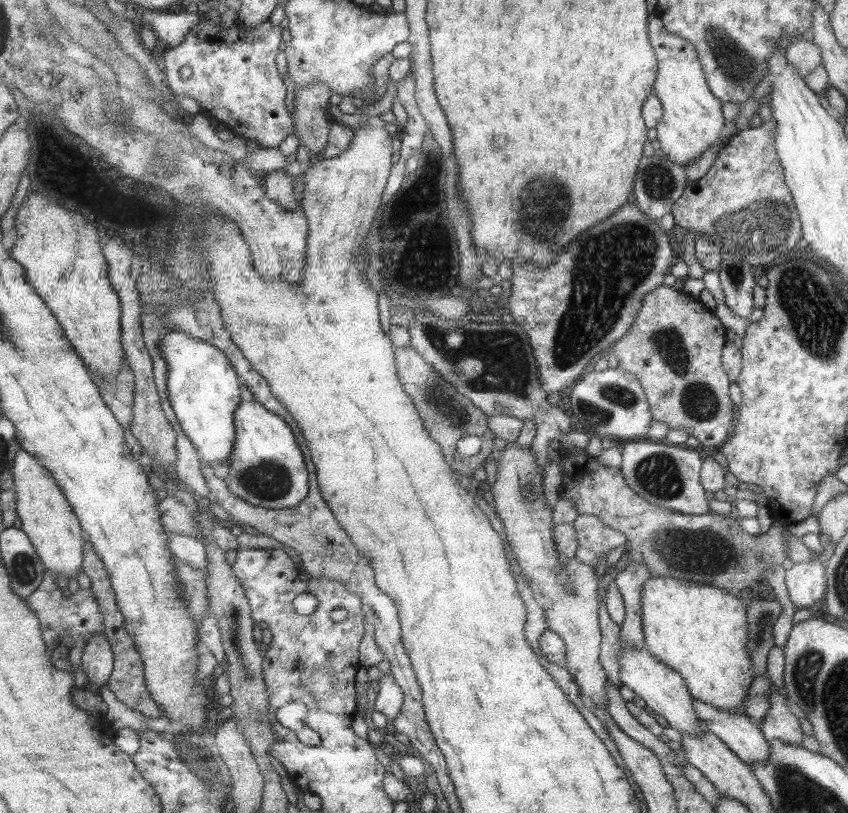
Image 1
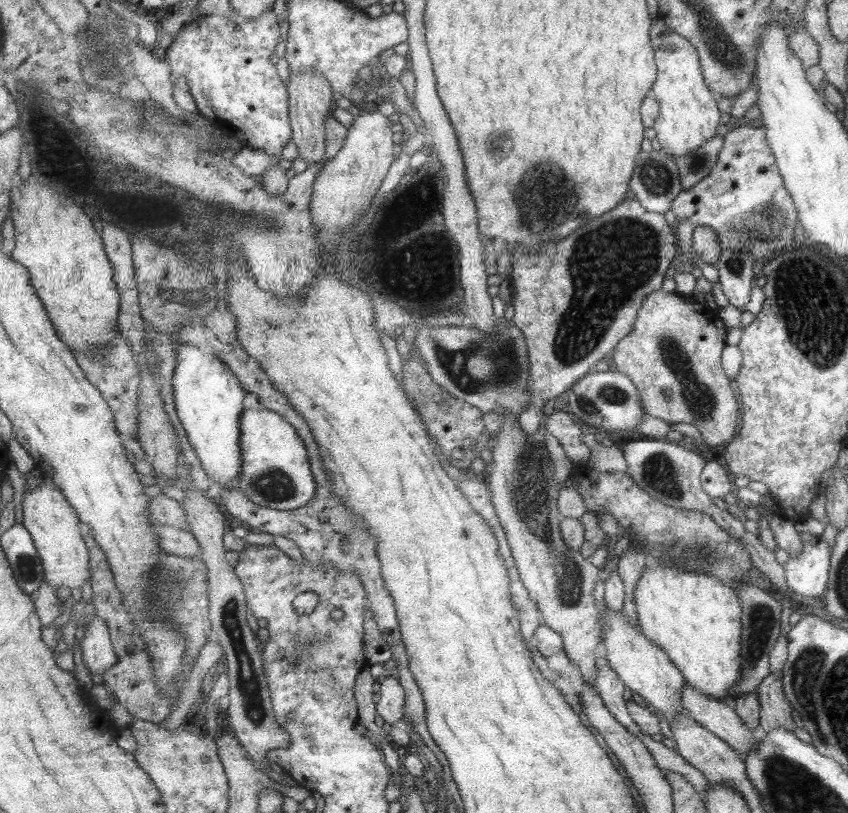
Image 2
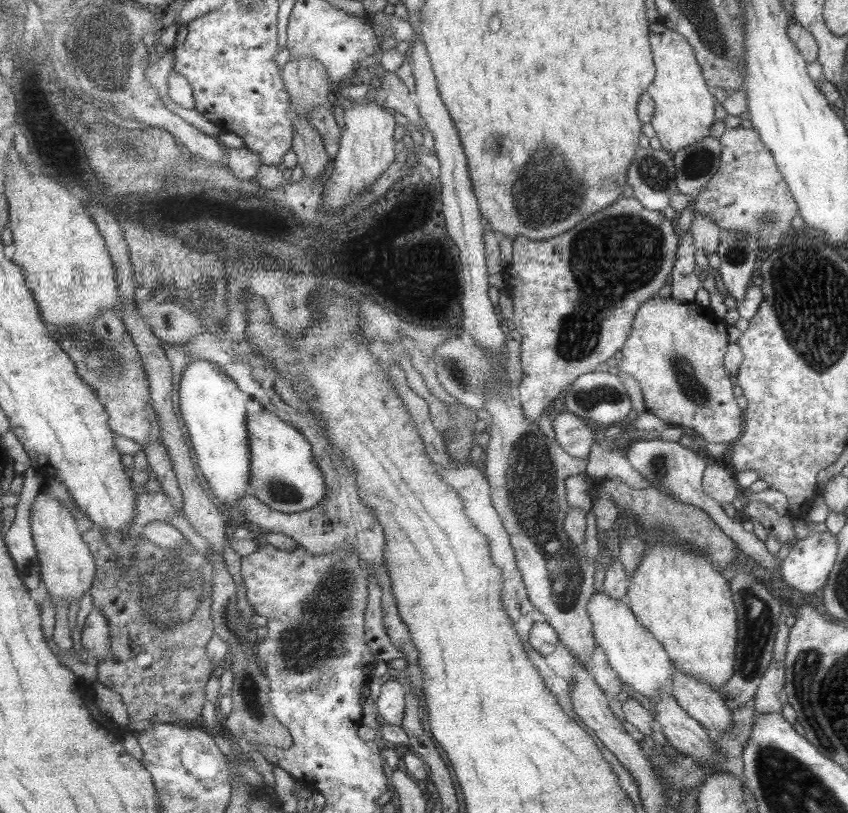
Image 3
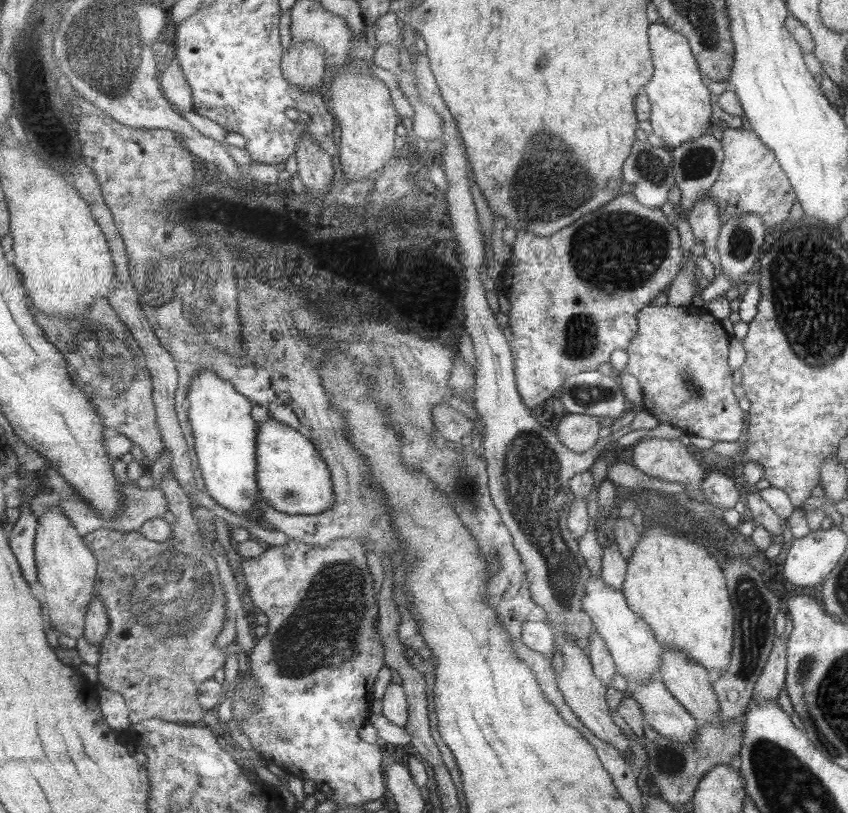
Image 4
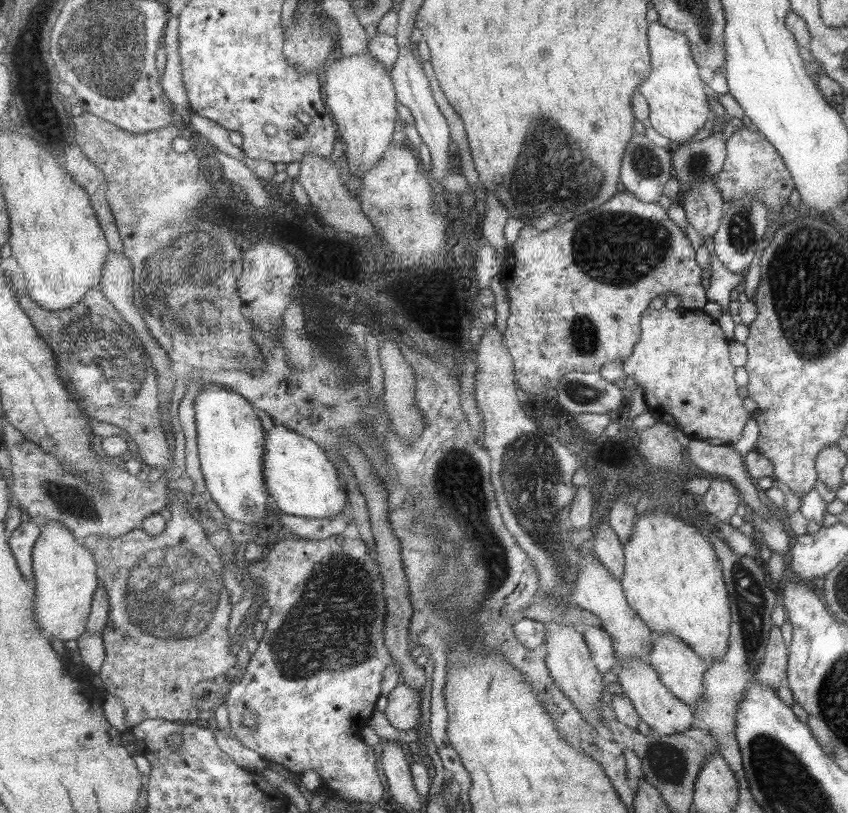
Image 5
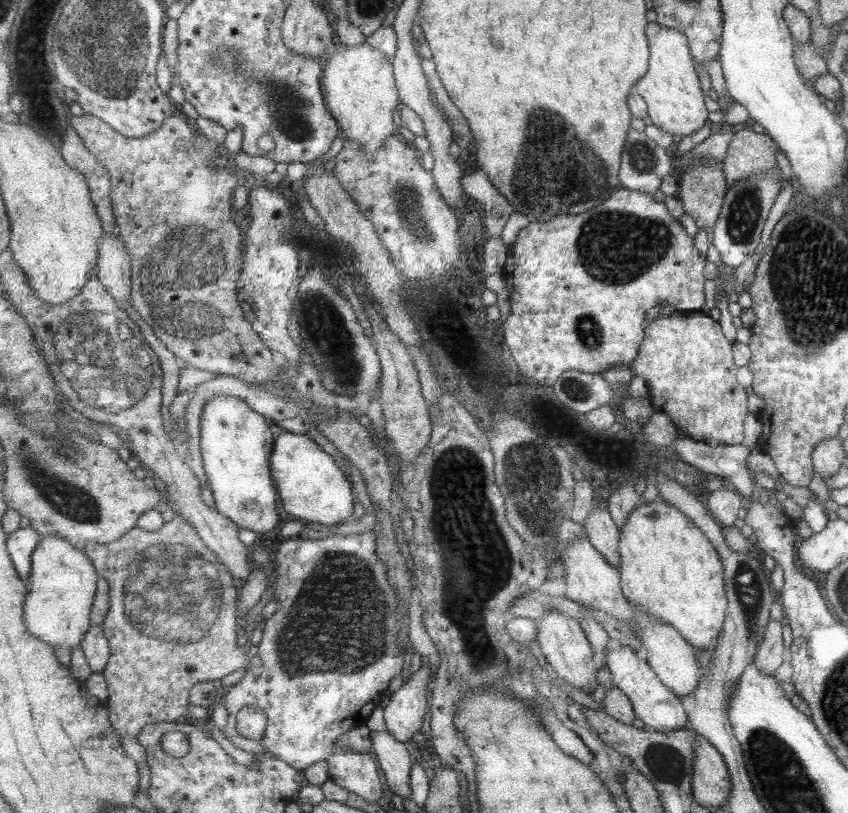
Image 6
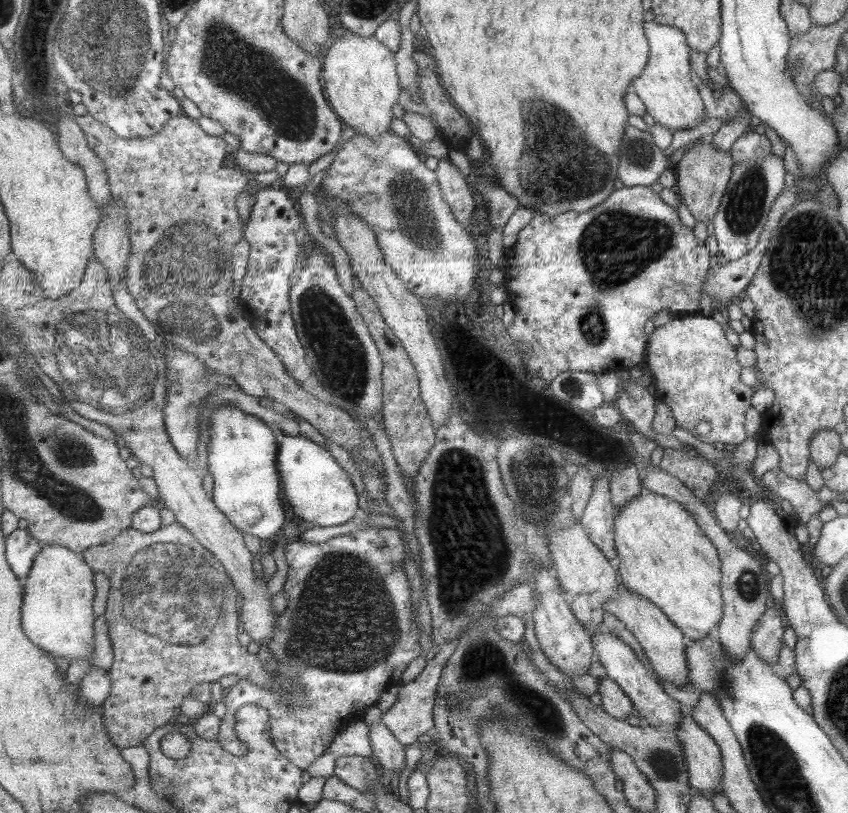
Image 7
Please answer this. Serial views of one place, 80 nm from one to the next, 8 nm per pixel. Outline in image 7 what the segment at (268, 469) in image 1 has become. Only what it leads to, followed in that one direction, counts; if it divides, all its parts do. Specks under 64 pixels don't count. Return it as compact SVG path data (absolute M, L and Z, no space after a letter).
M286 435L276 459L286 499L306 526L341 526L361 514L359 496L349 474L325 446L301 435Z

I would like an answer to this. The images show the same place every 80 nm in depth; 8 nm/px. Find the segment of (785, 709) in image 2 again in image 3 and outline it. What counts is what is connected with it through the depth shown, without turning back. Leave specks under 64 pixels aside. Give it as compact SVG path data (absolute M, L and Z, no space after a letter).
M775 661L773 664L769 664L765 675L761 677L756 695L751 701L757 714L782 714L781 706L783 706L783 698L786 696L781 694L781 688L783 688L783 662Z

